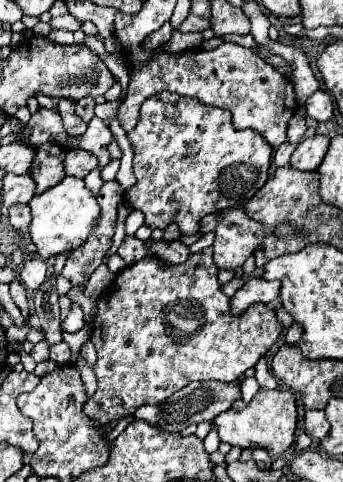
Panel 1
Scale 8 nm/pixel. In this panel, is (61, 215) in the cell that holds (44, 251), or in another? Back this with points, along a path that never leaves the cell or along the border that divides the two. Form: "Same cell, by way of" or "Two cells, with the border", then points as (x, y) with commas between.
Same cell, by way of (51, 232)

